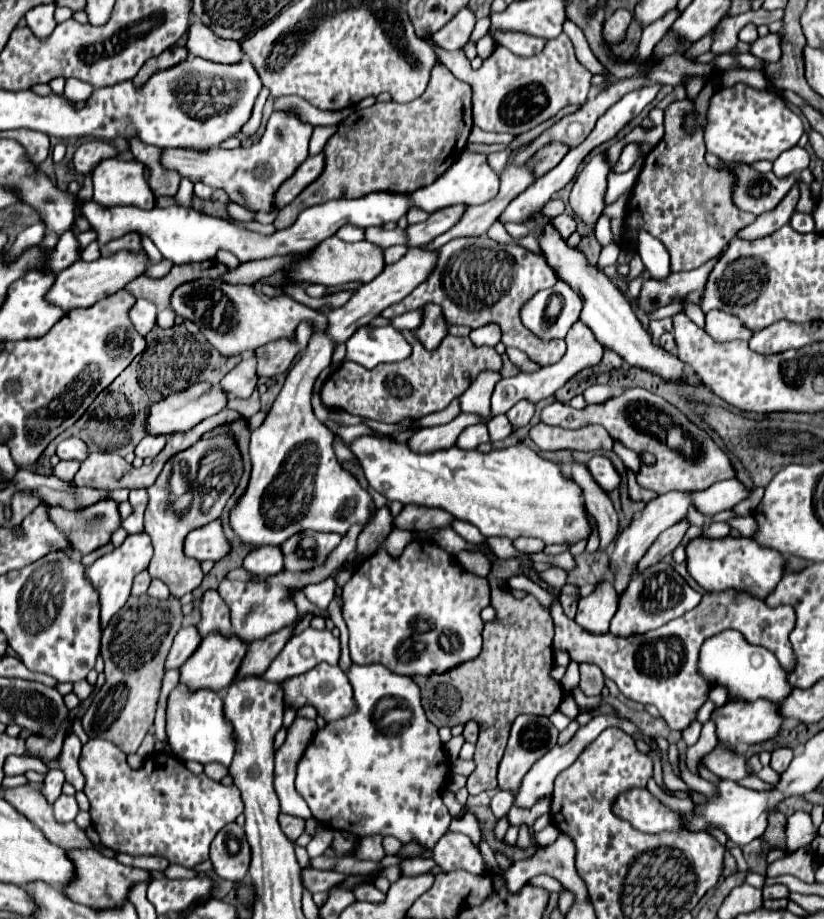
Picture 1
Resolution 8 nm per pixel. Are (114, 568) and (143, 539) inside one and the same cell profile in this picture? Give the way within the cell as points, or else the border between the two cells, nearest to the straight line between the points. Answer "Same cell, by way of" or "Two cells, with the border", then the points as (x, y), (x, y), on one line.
Same cell, by way of (115, 568)

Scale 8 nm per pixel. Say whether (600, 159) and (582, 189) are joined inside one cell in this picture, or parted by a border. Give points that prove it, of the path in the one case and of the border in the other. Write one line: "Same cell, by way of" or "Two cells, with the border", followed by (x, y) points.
Same cell, by way of (594, 174)

